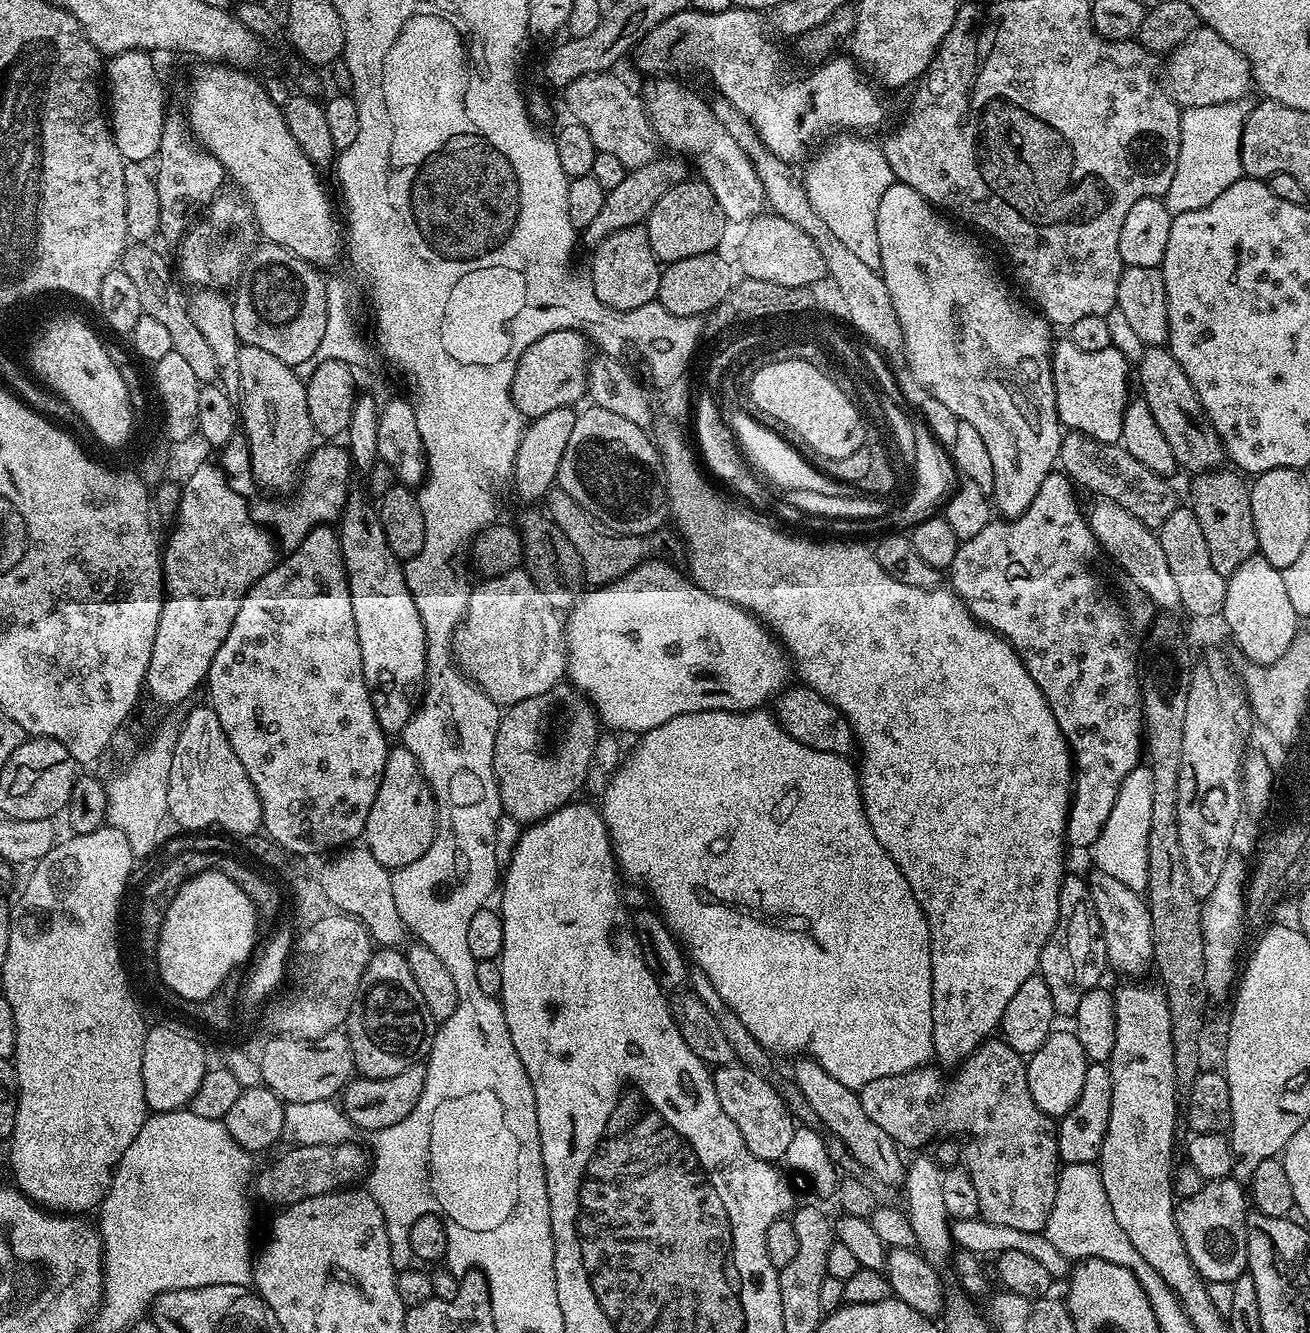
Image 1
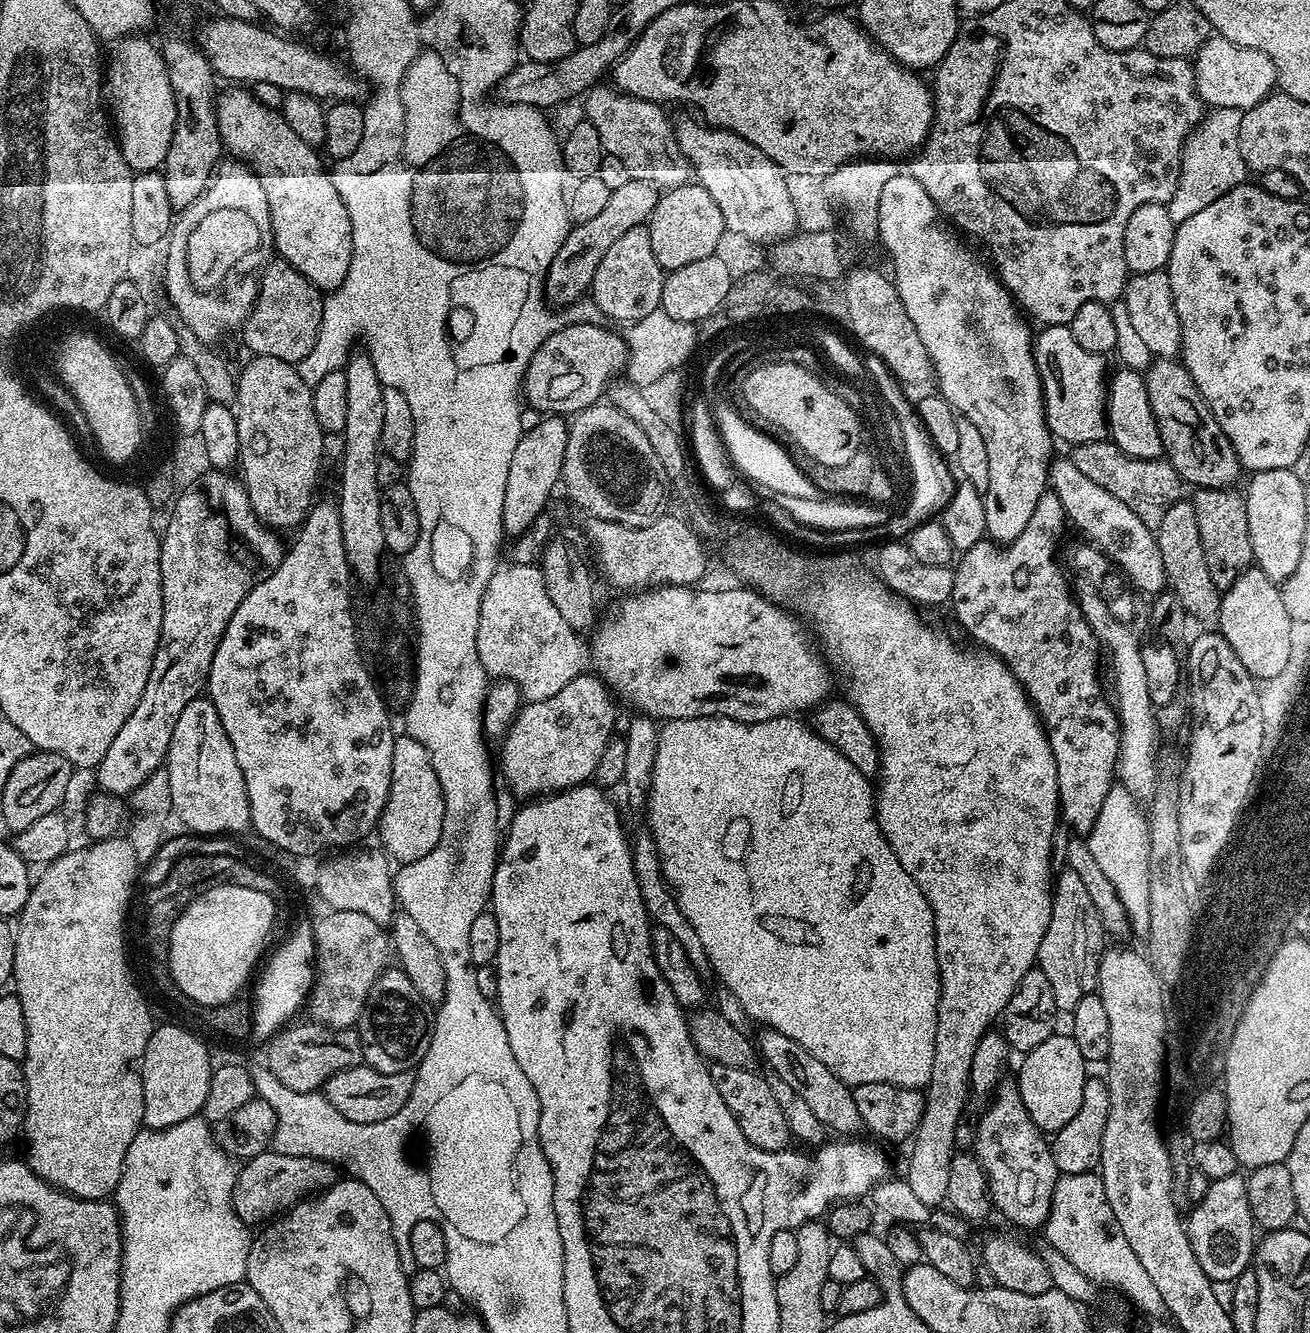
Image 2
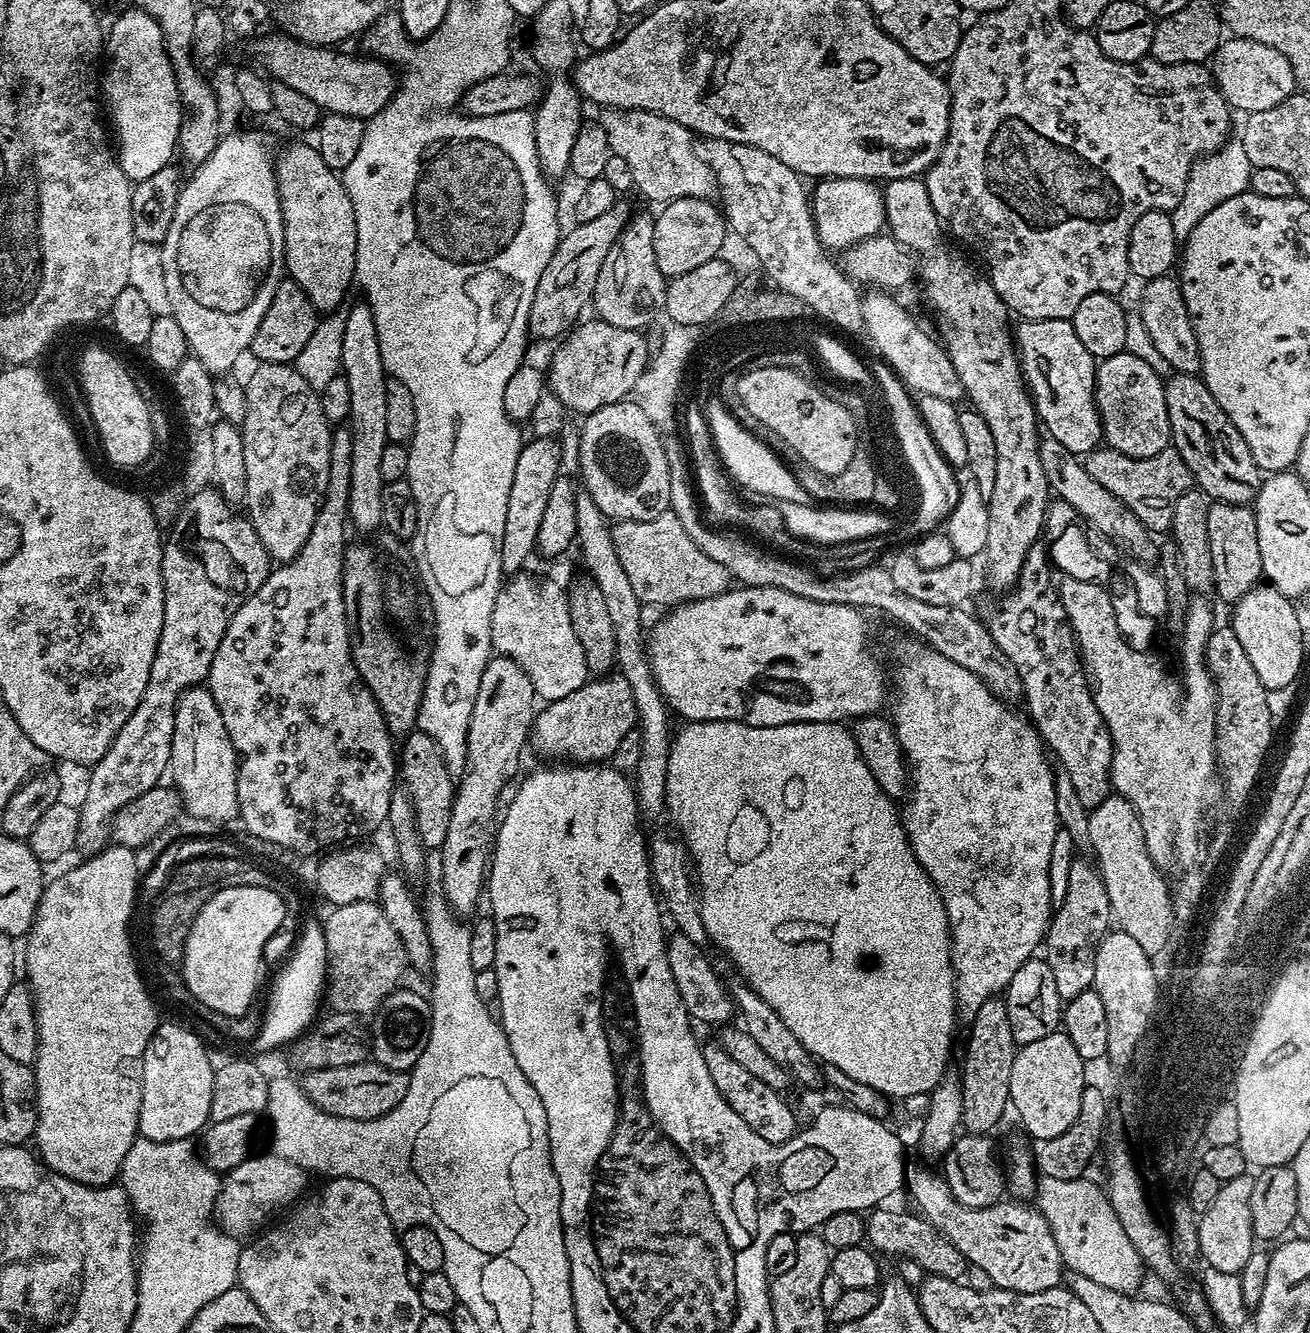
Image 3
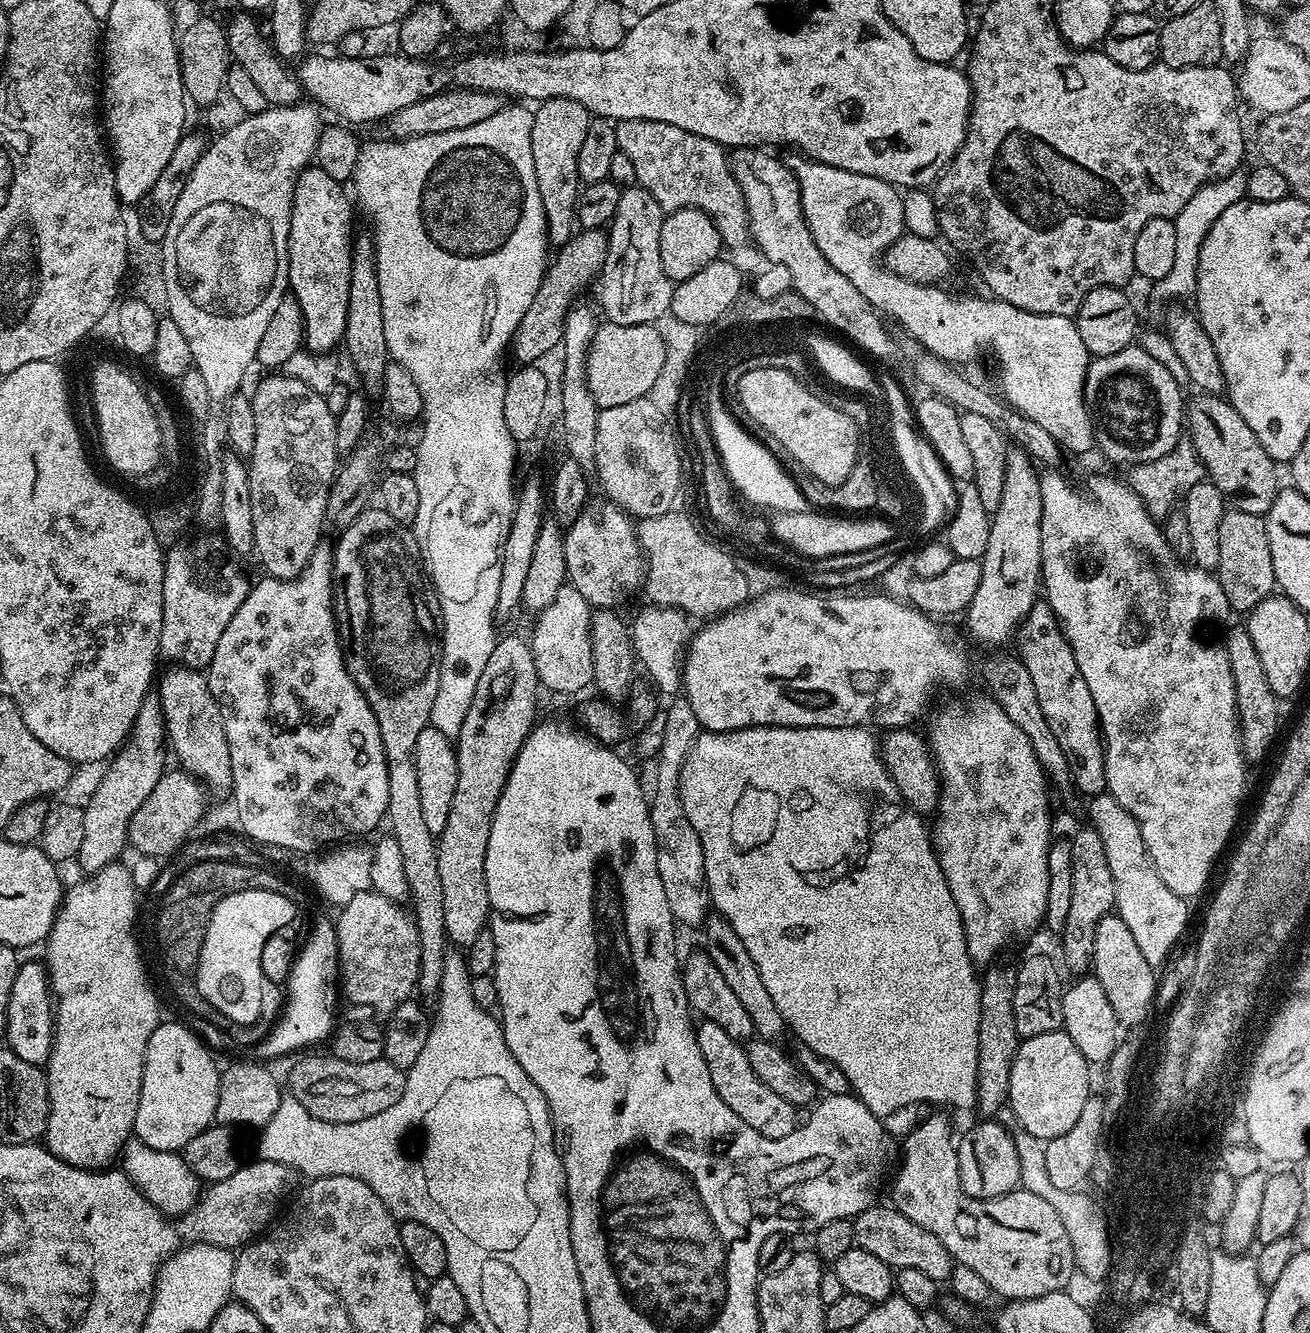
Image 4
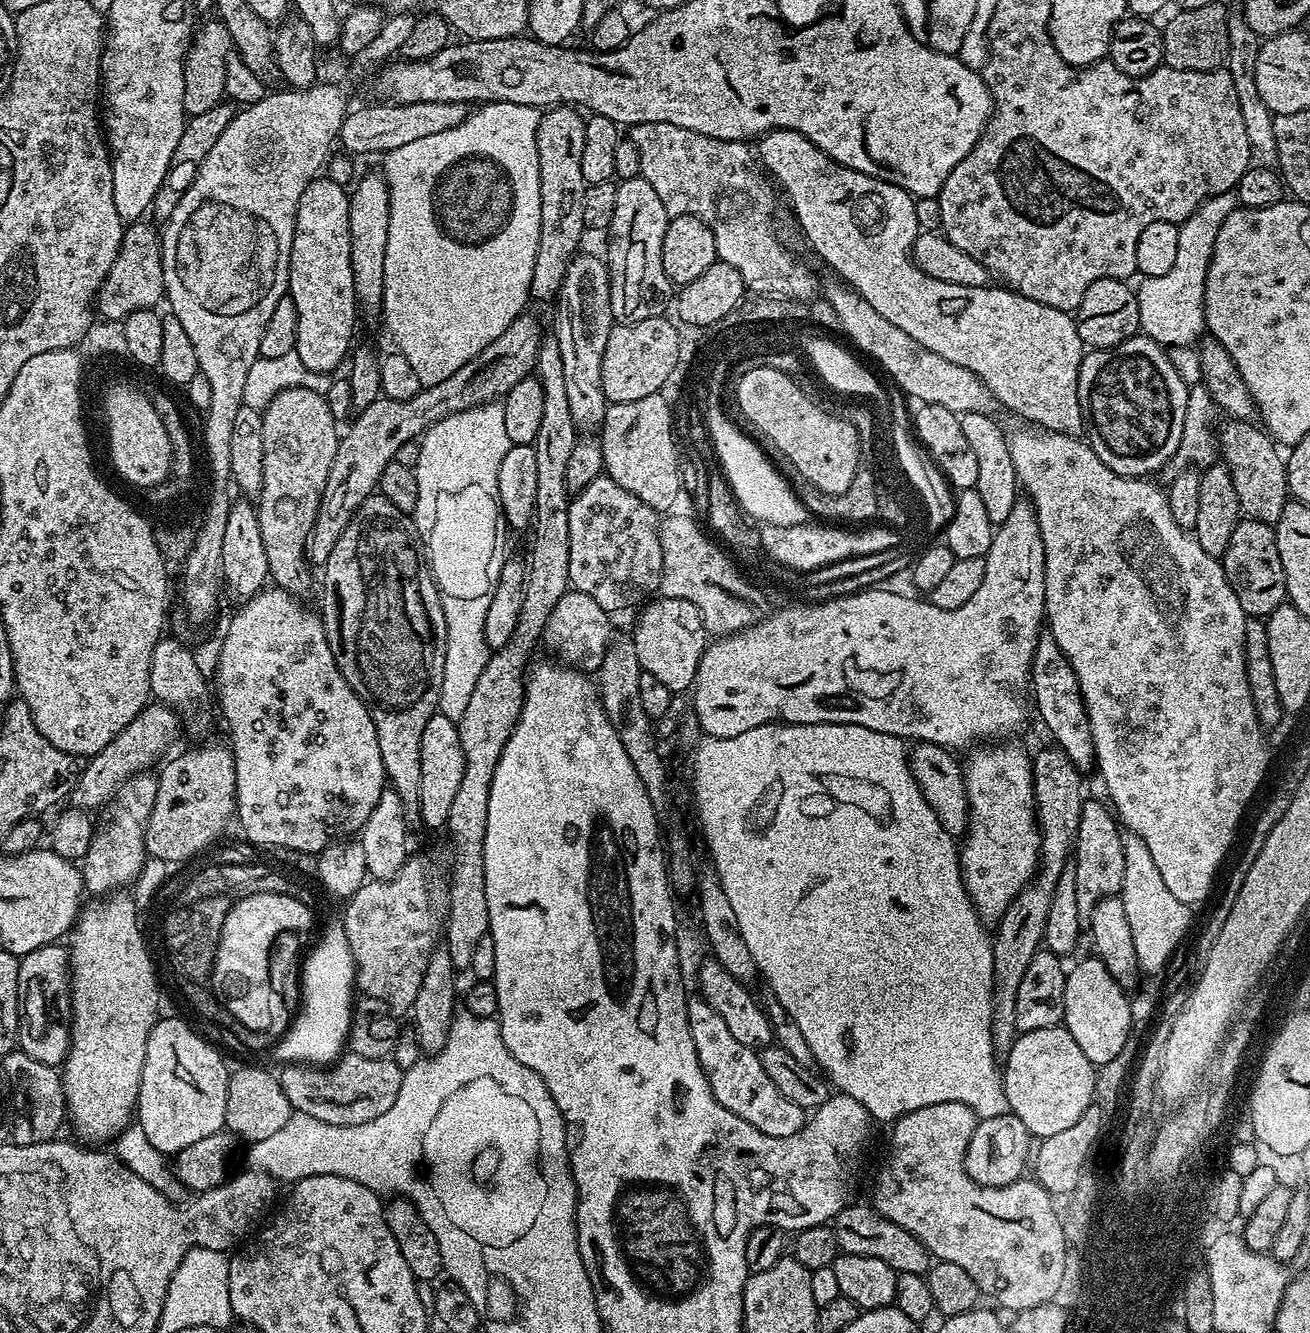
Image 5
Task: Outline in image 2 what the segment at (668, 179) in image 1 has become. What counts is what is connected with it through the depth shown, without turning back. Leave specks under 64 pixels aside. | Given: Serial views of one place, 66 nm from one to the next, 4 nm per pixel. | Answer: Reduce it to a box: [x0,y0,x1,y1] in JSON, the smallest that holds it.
[544,179,659,306]

